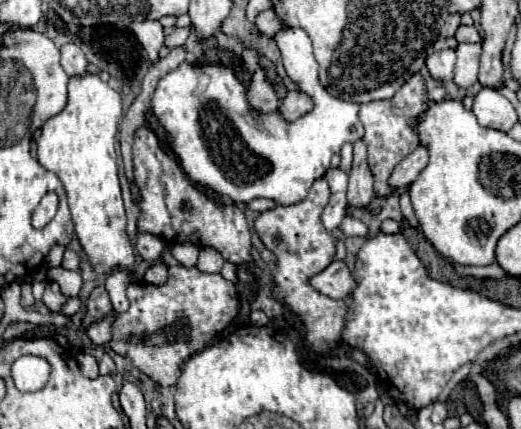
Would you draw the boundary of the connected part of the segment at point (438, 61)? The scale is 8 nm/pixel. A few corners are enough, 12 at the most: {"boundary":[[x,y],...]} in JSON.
{"boundary":[[435,51],[427,69],[435,81],[451,81],[455,51]]}

